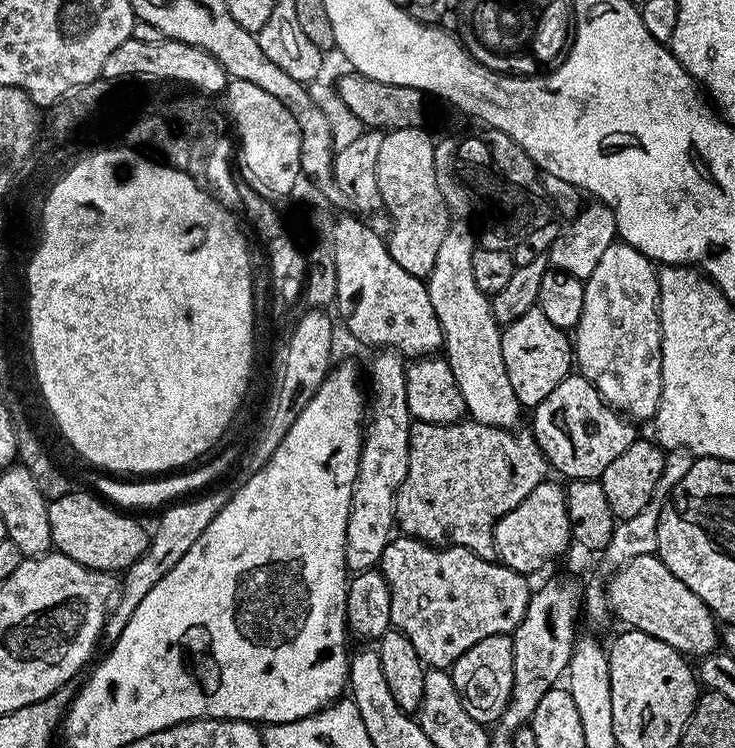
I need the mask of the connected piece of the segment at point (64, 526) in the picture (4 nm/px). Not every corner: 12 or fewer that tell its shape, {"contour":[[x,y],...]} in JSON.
{"contour":[[89,492],[49,503],[55,551],[127,570],[149,533]]}

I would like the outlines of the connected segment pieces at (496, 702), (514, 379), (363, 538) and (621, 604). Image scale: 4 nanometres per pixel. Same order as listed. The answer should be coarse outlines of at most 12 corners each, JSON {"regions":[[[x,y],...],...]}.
{"regions":[[[512,636],[482,638],[451,666],[466,714],[499,721],[512,697]],[[538,307],[503,325],[514,394],[535,409],[574,368],[565,329]],[[372,364],[346,522],[349,573],[377,567],[408,473],[406,364]],[[653,554],[615,569],[611,615],[688,658],[718,621]]]}

